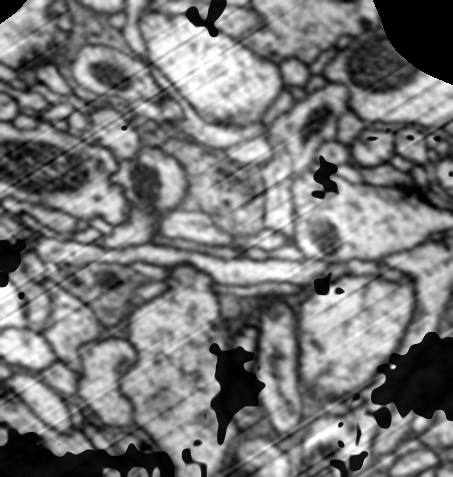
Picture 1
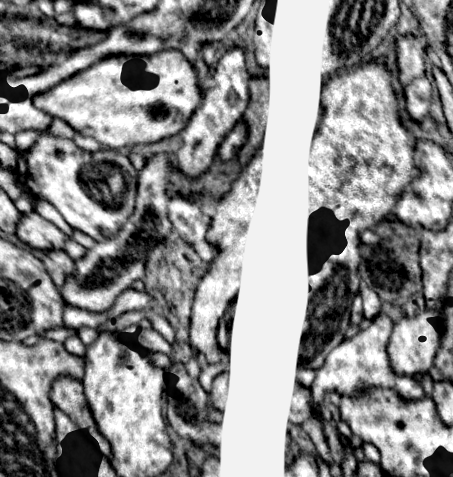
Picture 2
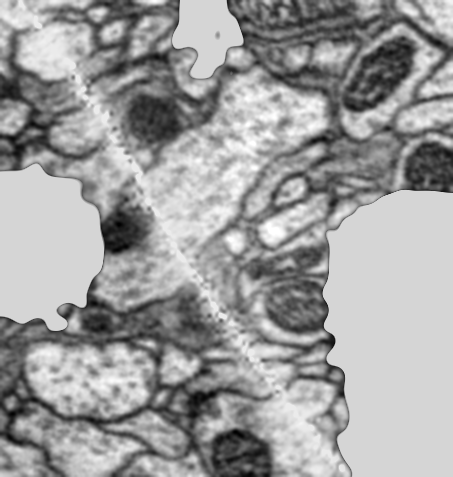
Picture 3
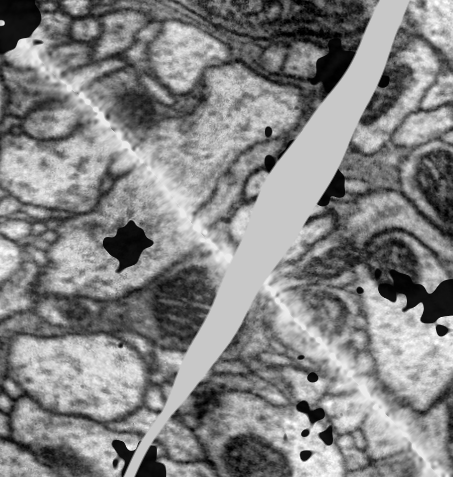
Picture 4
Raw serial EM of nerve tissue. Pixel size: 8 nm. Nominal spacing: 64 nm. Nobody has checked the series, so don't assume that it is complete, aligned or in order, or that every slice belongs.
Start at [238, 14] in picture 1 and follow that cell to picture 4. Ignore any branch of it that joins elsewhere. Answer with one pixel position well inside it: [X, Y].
[180, 446]

